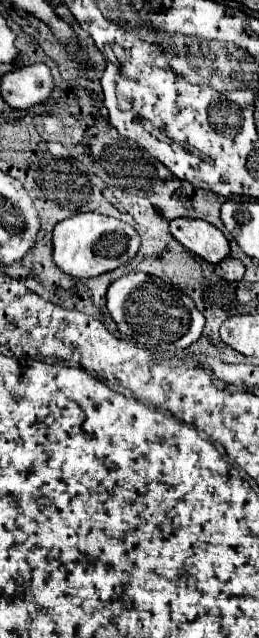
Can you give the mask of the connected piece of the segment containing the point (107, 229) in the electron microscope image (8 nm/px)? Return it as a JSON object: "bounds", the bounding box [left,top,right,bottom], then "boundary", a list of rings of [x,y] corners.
{"bounds":[53,212,141,278],"boundary":[[[83,212],[61,220],[53,228],[53,260],[69,276],[93,278],[127,264],[139,250],[141,238],[137,230],[111,216]]]}

